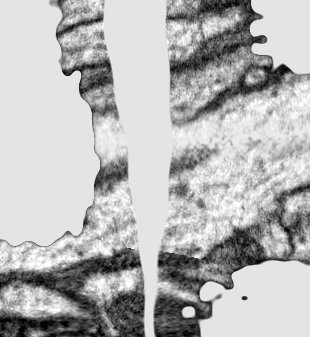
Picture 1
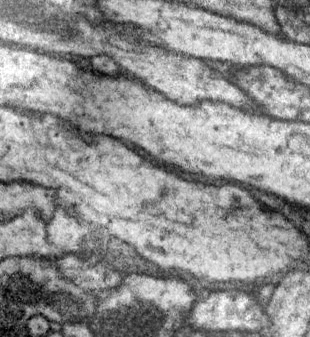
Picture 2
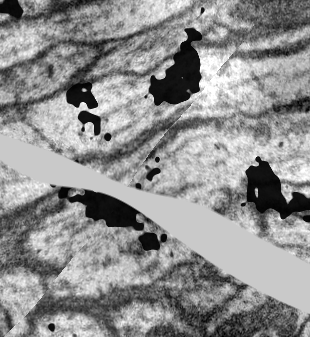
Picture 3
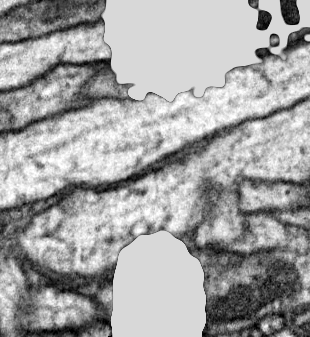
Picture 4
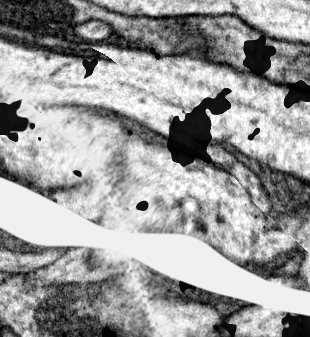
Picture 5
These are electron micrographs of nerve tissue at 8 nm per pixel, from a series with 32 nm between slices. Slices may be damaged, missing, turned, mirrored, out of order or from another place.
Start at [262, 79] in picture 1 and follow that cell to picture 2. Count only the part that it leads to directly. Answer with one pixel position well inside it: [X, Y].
[102, 64]

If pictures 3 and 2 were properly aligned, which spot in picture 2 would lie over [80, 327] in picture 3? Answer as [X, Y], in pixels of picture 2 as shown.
[225, 308]

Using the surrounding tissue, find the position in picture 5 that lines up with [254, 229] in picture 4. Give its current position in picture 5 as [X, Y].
[77, 262]

